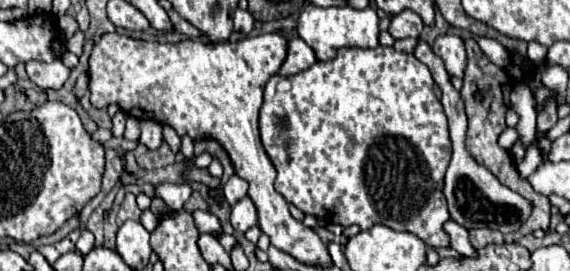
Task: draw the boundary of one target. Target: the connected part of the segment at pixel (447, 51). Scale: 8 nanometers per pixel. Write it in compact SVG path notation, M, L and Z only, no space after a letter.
M442 35L434 41L432 51L442 57L446 71L454 77L462 77L466 69L466 51L464 41L458 35Z

